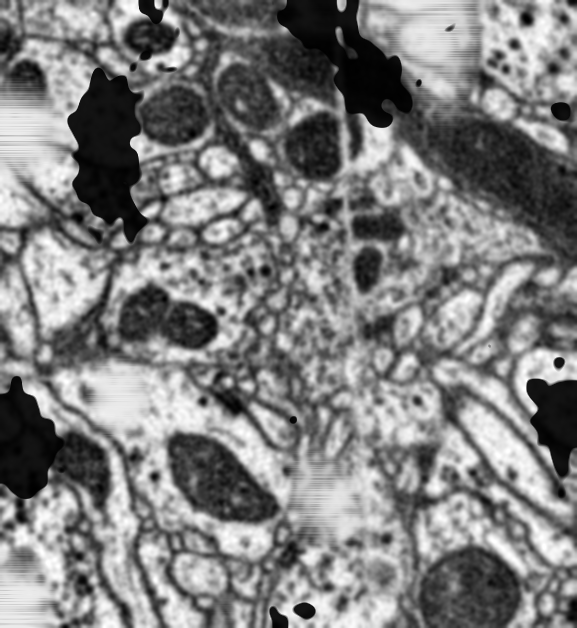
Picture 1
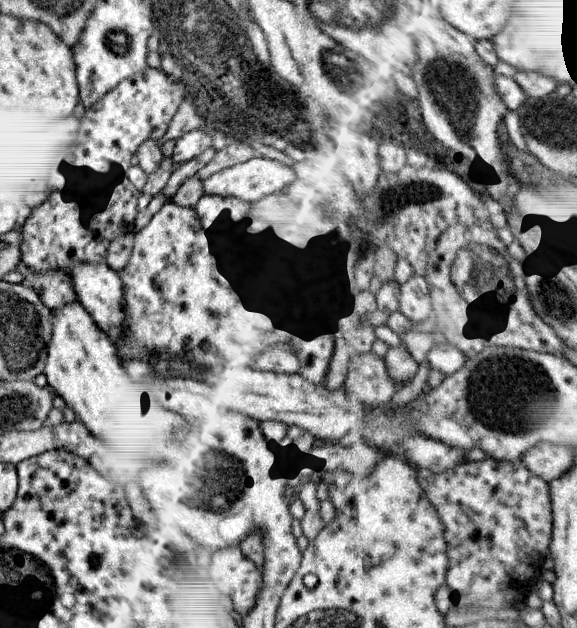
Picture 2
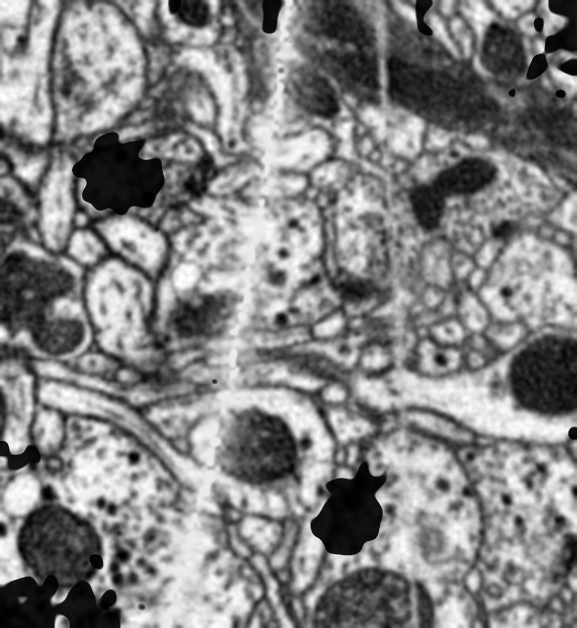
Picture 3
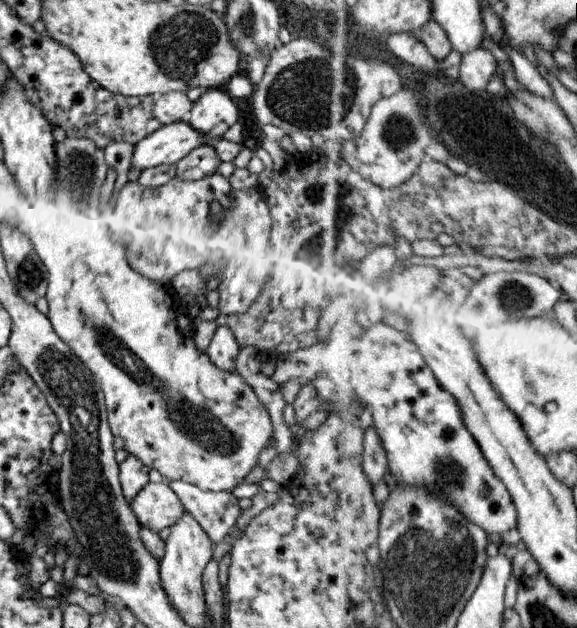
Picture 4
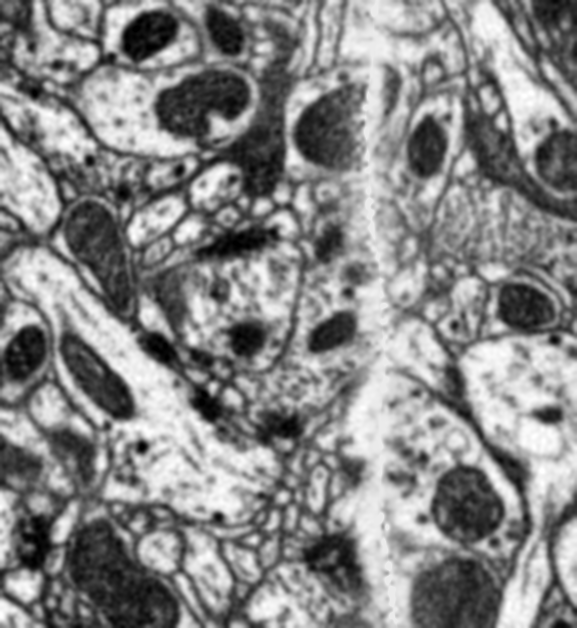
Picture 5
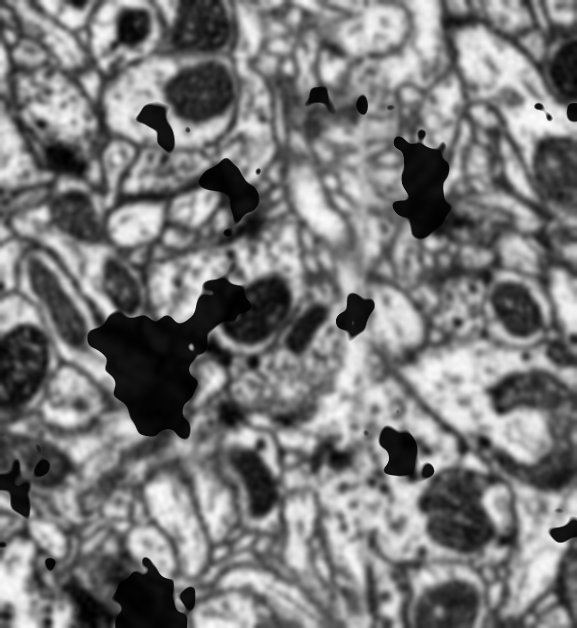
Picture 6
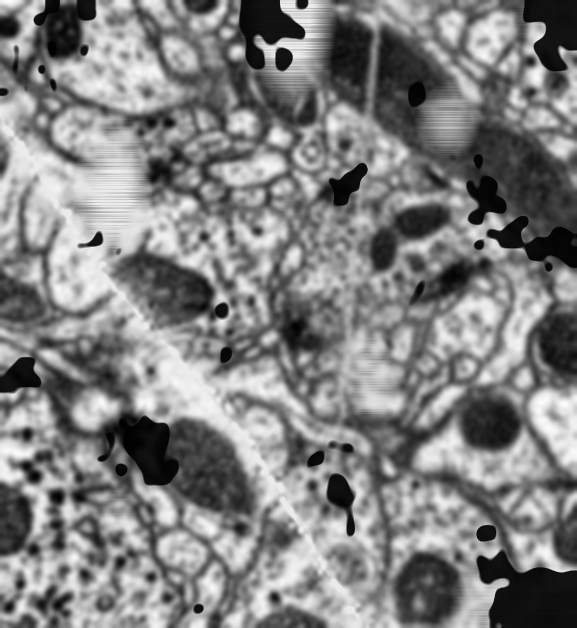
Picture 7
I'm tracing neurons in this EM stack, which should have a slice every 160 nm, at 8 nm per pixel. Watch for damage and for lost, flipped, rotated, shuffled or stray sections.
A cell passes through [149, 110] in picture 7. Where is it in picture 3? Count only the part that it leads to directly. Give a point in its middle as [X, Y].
[98, 66]

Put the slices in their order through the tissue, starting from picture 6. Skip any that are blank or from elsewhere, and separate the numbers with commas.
6, 5, 4, 1, 7, 3, 2

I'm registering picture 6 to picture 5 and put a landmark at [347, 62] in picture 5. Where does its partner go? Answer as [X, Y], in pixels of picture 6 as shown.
[322, 63]

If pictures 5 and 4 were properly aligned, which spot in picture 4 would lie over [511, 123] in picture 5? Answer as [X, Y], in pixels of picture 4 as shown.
[487, 103]

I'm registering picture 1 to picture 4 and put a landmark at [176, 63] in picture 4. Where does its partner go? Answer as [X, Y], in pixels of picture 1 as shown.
[164, 133]

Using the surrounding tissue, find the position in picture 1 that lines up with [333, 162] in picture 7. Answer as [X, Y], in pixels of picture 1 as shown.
[314, 175]

